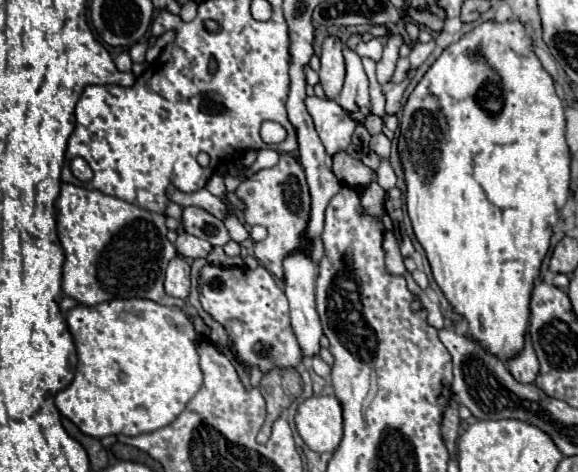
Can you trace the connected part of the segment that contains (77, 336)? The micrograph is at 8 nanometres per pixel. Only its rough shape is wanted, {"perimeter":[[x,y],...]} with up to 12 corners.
{"perimeter":[[144,298],[74,306],[88,436],[164,428],[202,386],[196,332]]}

